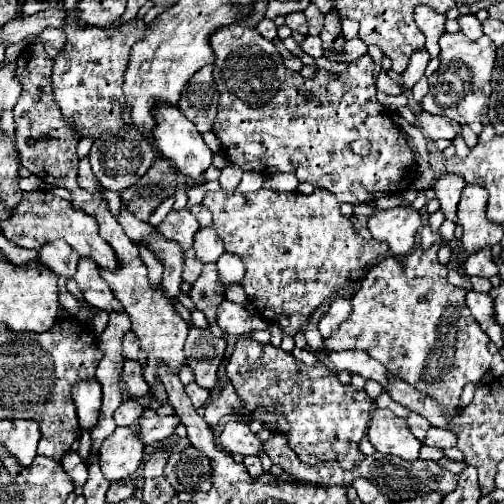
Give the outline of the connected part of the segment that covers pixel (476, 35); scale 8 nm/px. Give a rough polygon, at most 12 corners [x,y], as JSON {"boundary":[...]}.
{"boundary":[[472,13],[460,15],[456,21],[460,33],[470,41],[484,35],[482,23]]}

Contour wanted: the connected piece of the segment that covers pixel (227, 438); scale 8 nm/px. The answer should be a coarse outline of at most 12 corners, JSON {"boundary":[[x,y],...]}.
{"boundary":[[246,423],[222,425],[218,445],[230,455],[258,455],[260,441]]}

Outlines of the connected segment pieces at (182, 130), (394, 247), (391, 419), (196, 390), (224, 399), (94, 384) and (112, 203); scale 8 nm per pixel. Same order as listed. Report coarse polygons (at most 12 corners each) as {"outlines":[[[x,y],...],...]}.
{"outlines":[[[156,107],[156,149],[198,181],[212,151],[178,107]],[[410,205],[376,211],[368,229],[406,255],[422,225]],[[374,409],[368,439],[380,453],[418,459],[422,443],[404,419]],[[198,383],[186,385],[194,407],[204,407],[210,393]],[[230,381],[220,387],[218,397],[206,405],[204,419],[218,425],[224,415],[240,407]],[[96,379],[78,381],[72,401],[82,429],[96,425],[102,387]],[[104,191],[110,211],[114,217],[122,213],[122,201],[118,193]]]}

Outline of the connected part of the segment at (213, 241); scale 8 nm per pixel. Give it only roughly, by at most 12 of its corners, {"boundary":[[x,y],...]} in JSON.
{"boundary":[[212,227],[196,233],[196,259],[208,265],[220,259],[224,245]]}

